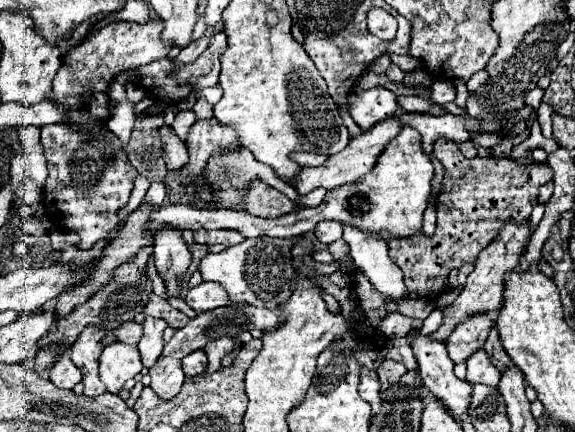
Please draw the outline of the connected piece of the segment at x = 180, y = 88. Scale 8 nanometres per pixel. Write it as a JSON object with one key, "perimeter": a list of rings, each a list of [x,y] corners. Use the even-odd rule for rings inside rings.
{"perimeter":[[[217,32],[211,38],[209,48],[193,62],[193,64],[181,64],[181,66],[173,66],[171,58],[161,58],[157,62],[151,62],[147,66],[139,66],[137,70],[125,70],[119,72],[113,82],[117,84],[127,84],[127,82],[143,82],[143,88],[147,90],[147,94],[155,100],[167,100],[167,102],[179,102],[183,100],[189,92],[205,88],[205,86],[217,86],[217,78],[219,78],[219,58],[227,48],[227,36],[225,32]]]}

